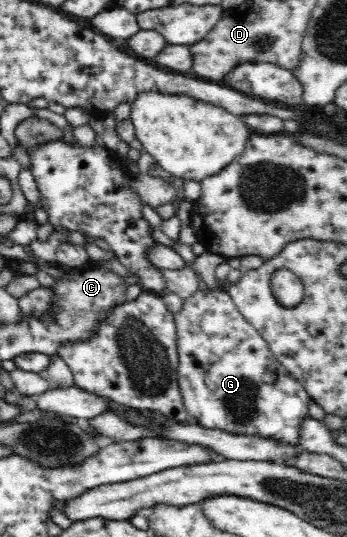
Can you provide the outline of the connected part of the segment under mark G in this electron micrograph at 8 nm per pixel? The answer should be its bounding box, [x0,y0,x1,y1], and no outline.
[174,290,309,447]

